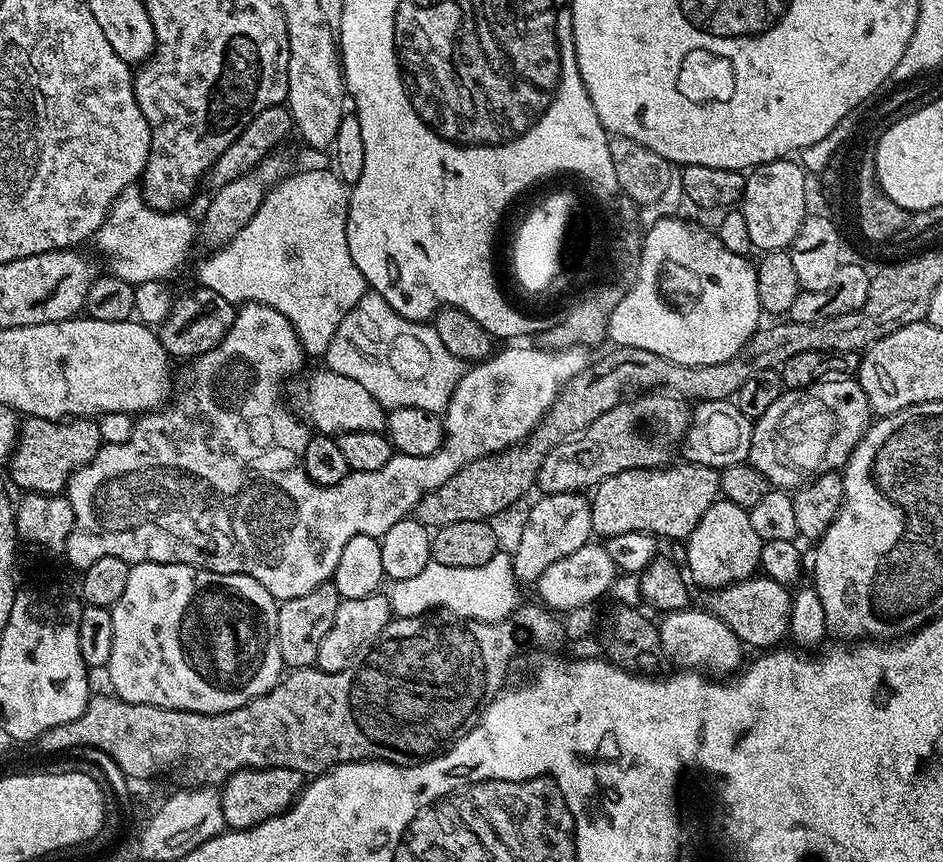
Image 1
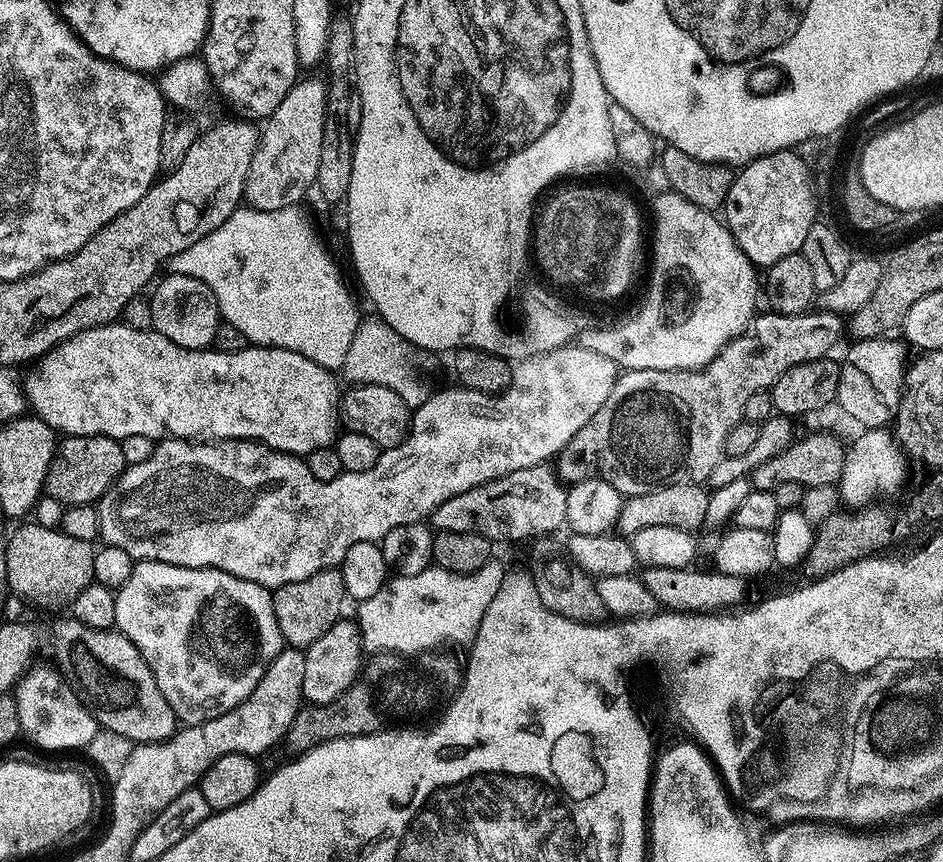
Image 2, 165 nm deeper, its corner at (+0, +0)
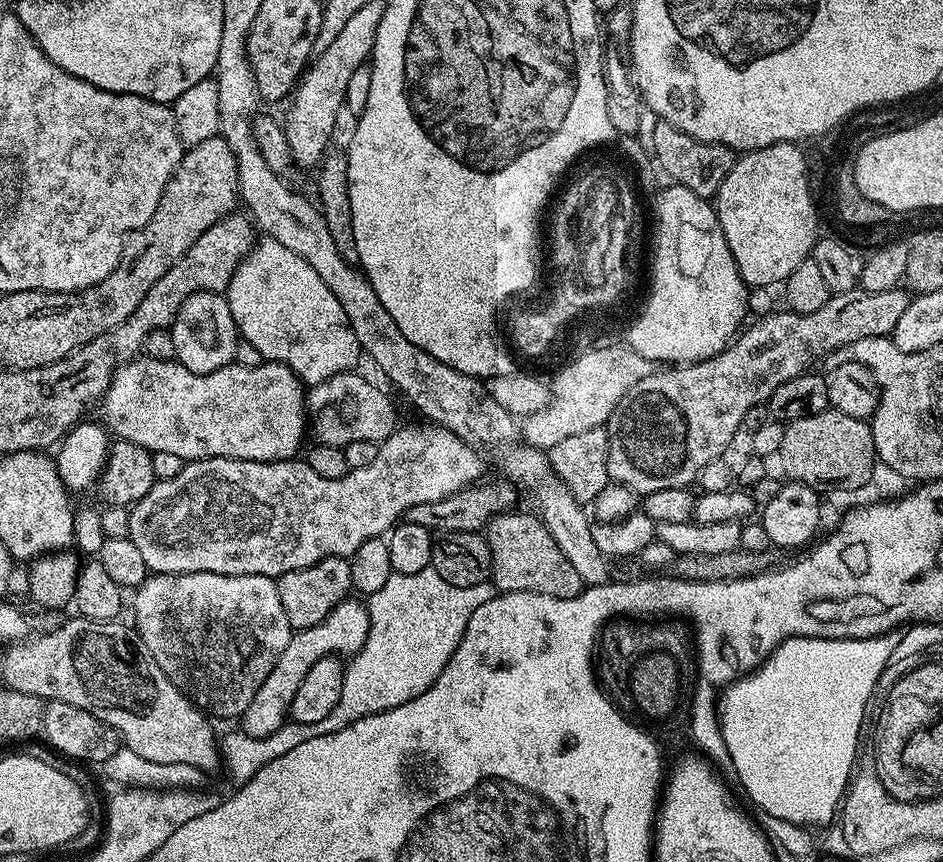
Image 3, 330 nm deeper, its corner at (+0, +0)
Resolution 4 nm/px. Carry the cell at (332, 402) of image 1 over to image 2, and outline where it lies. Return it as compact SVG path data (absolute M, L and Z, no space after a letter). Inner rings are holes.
M123 322L103 324L90 330L82 330L70 338L66 338L58 346L54 346L46 355L40 357L36 368L22 380L22 389L27 407L40 419L46 421L58 434L64 436L109 436L121 441L131 435L142 435L152 441L159 442L165 438L177 440L194 440L211 442L213 440L254 440L279 452L288 452L292 456L307 457L309 452L319 448L330 448L336 443L336 437L342 431L340 418L340 402L342 399L341 381L335 380L329 369L318 366L318 362L310 362L310 358L302 358L302 354L294 354L294 350L281 348L262 348L245 346L237 352L221 352L208 348L184 349L175 345L169 338L153 330L138 330Z

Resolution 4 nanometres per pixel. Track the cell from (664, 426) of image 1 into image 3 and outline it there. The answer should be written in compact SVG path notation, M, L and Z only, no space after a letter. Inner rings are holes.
M857 286L851 292L833 294L826 306L822 306L822 310L814 310L814 314L783 310L772 312L752 325L749 323L723 352L708 360L653 370L624 395L608 419L609 481L644 498L654 491L686 489L687 484L699 478L700 471L707 464L714 463L731 446L736 431L741 431L750 406L765 403L768 396L782 386L782 382L790 382L790 378L809 371L815 360L823 361L828 353L845 348L850 342L858 342L858 338L891 336L898 326L898 318L906 314L909 299L909 293L903 287L892 288L888 292L865 292Z

